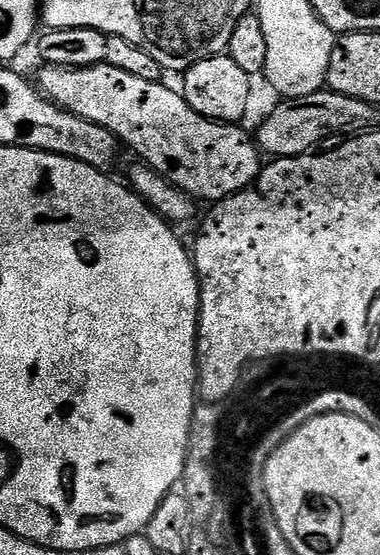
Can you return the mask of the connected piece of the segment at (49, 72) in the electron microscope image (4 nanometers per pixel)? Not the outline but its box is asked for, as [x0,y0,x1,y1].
[35,62,263,201]

